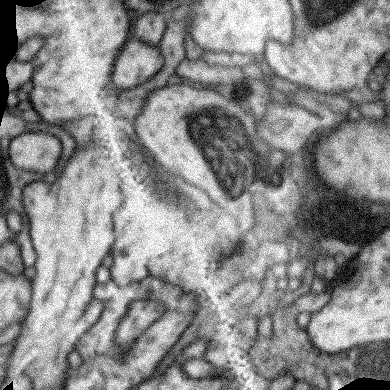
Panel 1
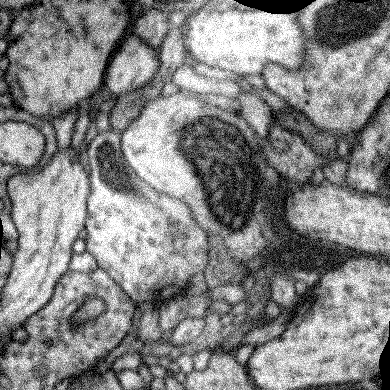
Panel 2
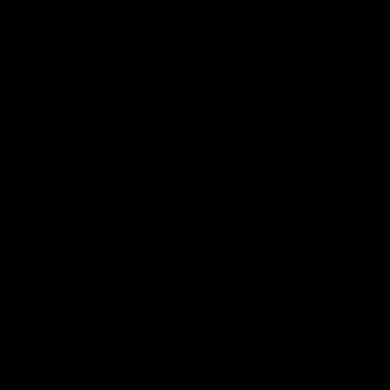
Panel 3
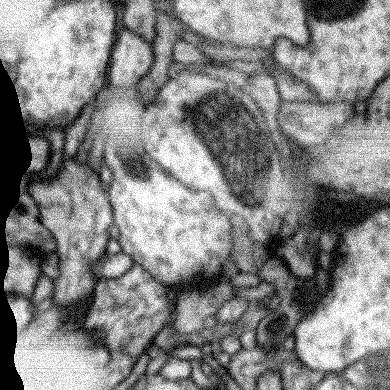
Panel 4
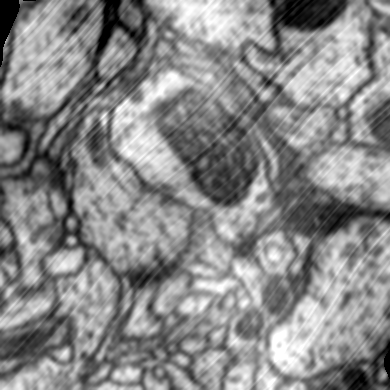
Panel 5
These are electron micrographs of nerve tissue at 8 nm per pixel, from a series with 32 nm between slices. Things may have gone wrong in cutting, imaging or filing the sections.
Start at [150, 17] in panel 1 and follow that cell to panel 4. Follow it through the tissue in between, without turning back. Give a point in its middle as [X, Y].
[140, 14]

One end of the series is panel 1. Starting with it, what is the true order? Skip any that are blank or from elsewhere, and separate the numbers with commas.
1, 2, 4, 5

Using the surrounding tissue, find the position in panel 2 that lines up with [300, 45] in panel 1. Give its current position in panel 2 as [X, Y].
[307, 67]

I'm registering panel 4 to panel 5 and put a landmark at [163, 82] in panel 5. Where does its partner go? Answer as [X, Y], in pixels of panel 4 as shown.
[187, 85]

